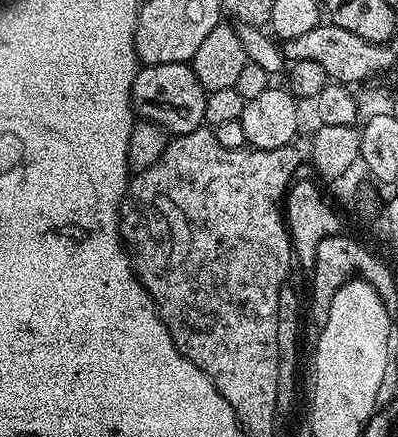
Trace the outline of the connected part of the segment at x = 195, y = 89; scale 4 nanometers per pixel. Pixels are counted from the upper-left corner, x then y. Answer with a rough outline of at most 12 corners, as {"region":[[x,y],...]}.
{"region":[[185,62],[143,66],[140,119],[168,135],[200,129],[208,91]]}

